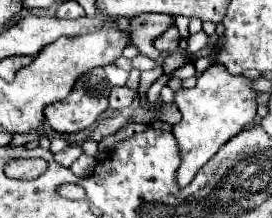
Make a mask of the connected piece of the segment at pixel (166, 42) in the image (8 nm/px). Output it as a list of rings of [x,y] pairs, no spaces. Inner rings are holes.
[[[170,27],[166,33],[162,33],[156,41],[154,41],[154,47],[158,51],[166,51],[166,53],[172,53],[178,49],[178,43],[180,43],[180,33],[176,27]]]

